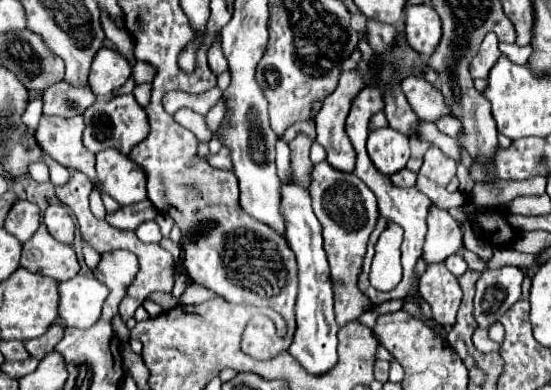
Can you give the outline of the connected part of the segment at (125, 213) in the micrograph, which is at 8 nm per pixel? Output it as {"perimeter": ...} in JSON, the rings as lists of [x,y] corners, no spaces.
{"perimeter":[[[145,200],[145,202],[137,202],[133,206],[123,206],[117,212],[107,214],[105,220],[117,230],[137,230],[139,224],[153,220],[155,216],[157,216],[155,206],[149,200]]]}

